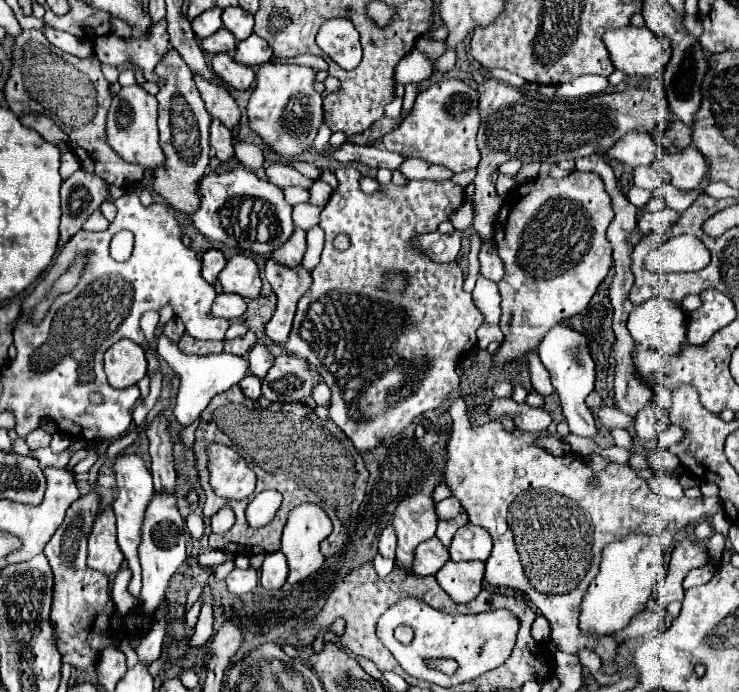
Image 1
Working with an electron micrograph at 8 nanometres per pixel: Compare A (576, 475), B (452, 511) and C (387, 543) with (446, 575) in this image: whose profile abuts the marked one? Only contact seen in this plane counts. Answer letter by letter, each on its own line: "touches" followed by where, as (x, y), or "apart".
A: touches (484, 570)
B: apart
C: apart

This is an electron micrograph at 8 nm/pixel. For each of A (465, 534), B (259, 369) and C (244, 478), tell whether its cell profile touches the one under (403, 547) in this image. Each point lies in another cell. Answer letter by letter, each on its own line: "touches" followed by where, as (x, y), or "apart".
A: apart
B: apart
C: apart

